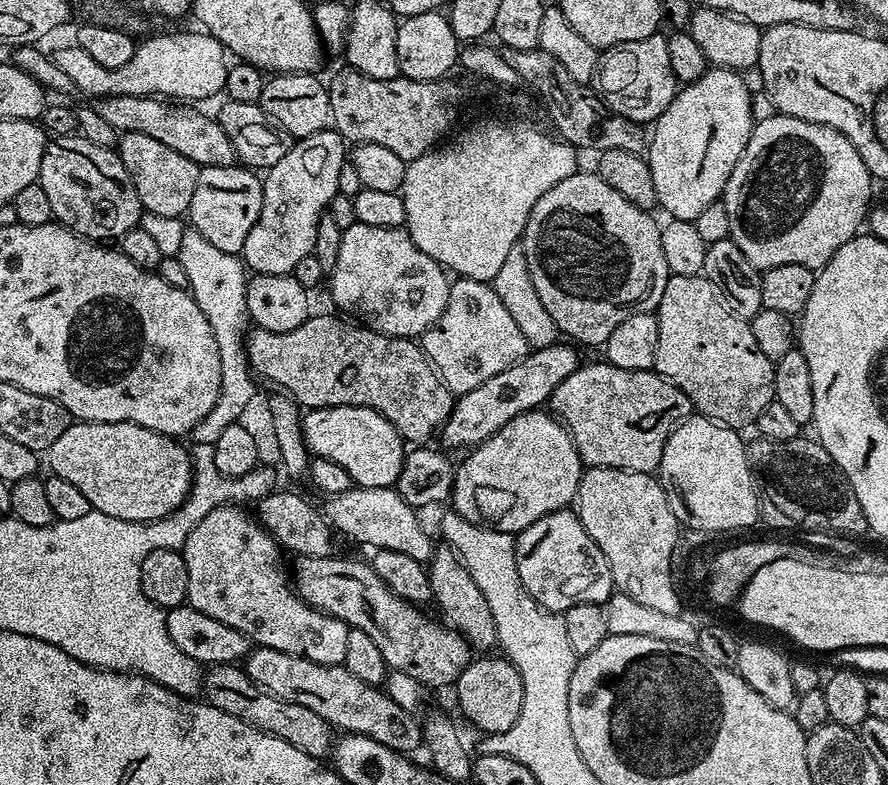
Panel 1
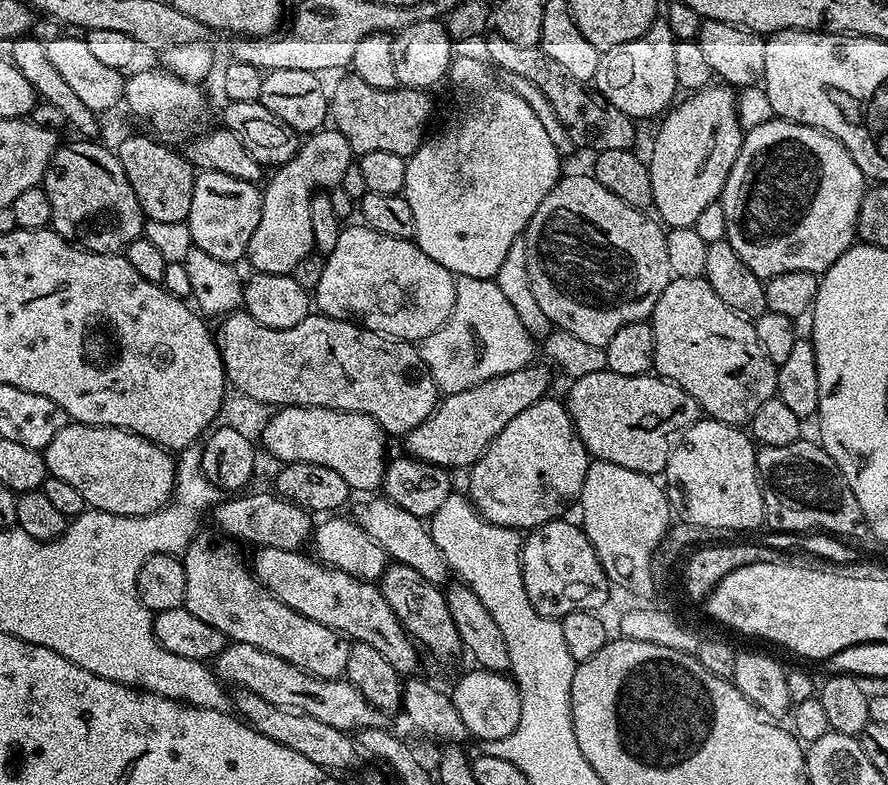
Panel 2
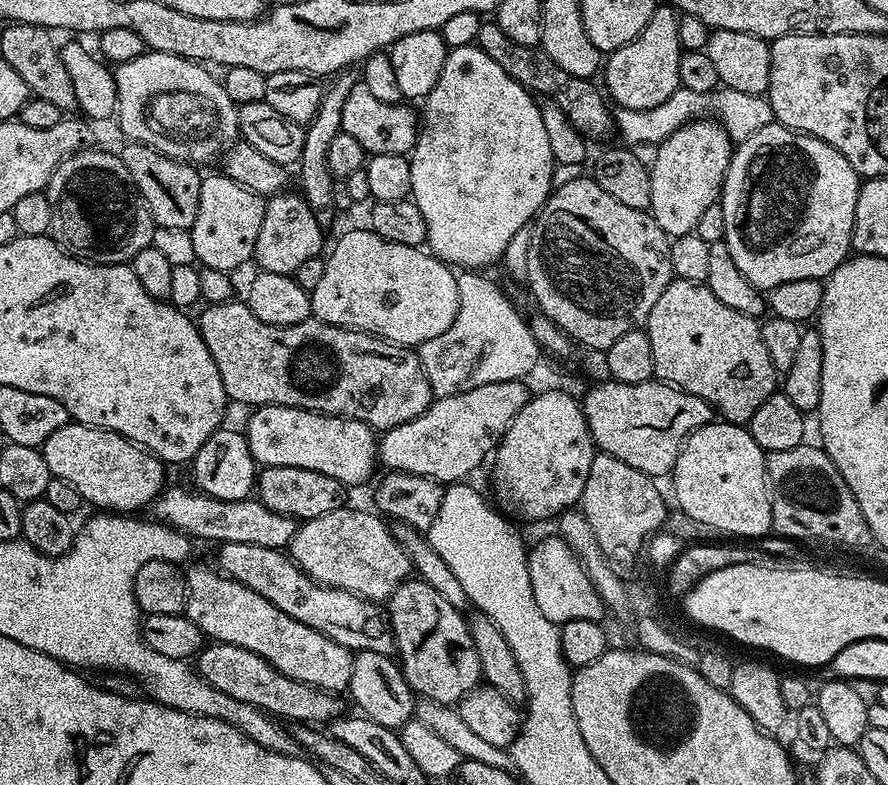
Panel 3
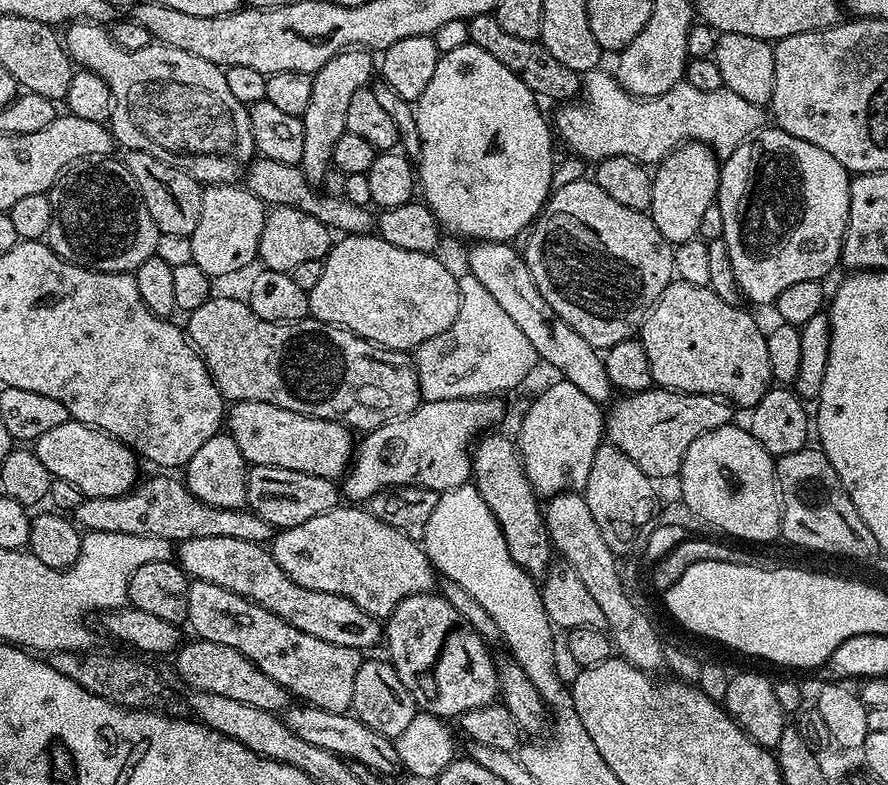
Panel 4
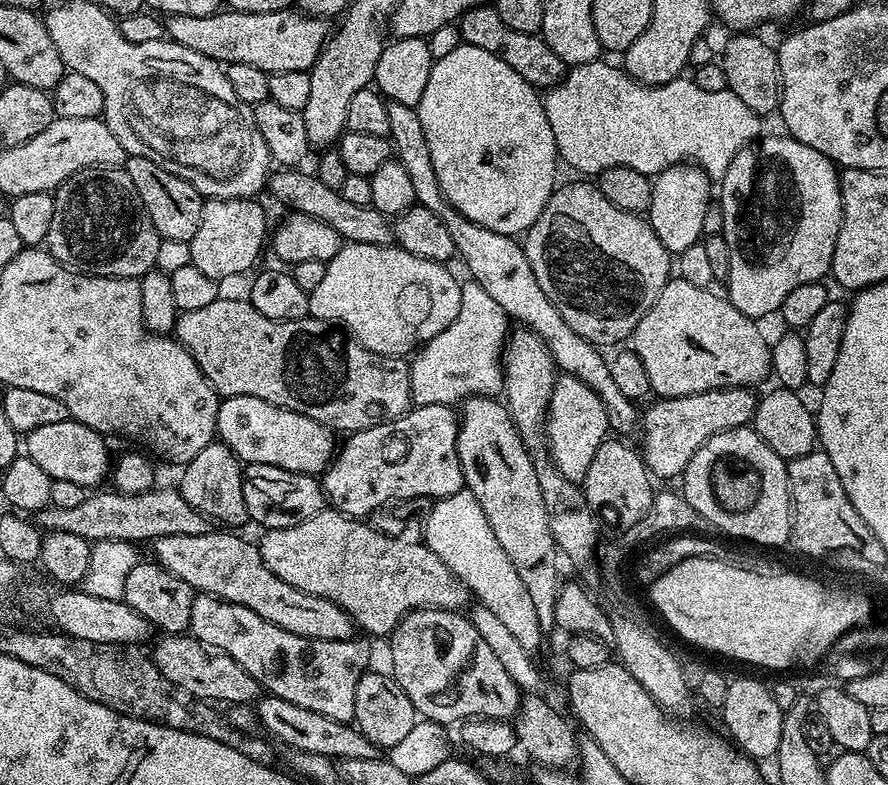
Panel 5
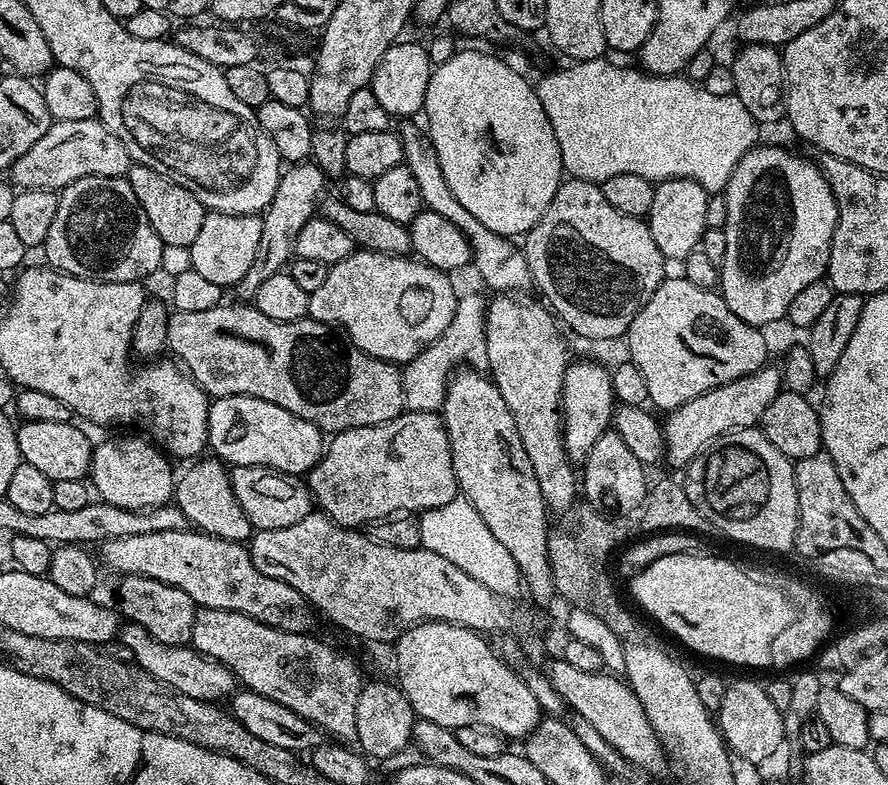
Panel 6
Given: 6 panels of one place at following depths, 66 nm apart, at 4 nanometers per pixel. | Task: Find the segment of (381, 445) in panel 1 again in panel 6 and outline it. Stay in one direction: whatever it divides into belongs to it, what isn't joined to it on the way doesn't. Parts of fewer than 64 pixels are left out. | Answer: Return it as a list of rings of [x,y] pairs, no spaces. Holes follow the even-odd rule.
[[[217,396],[208,405],[208,448],[225,465],[273,468],[303,477],[319,462],[326,447],[325,433],[306,418],[253,396]]]

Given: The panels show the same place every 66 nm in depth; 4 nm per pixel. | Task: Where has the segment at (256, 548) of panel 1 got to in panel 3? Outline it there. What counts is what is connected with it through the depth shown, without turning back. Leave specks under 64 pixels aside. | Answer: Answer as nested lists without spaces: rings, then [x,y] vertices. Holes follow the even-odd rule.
[[[196,564],[186,572],[186,615],[194,622],[194,626],[198,626],[198,630],[204,632],[209,641],[242,646],[242,650],[250,650],[270,662],[270,666],[286,674],[286,678],[306,682],[324,692],[340,694],[347,689],[353,649],[338,646],[338,642],[326,638],[326,634],[318,634],[318,630],[310,630],[310,626],[298,622],[298,618],[282,614],[282,610],[278,610],[274,602],[266,602],[262,594],[254,594],[254,590],[250,590],[242,582],[231,580],[223,572],[212,568]]]

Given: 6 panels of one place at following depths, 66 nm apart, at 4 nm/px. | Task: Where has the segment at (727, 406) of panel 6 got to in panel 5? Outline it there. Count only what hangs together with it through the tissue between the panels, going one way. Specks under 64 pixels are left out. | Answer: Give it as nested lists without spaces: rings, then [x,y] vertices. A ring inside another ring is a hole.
[[[715,388],[709,392],[699,392],[689,396],[666,396],[657,399],[657,404],[652,404],[642,412],[642,432],[644,428],[644,448],[642,455],[644,466],[653,477],[661,476],[664,480],[672,480],[683,477],[690,458],[703,446],[714,434],[743,428],[751,425],[752,415],[756,412],[757,393],[752,388]]]

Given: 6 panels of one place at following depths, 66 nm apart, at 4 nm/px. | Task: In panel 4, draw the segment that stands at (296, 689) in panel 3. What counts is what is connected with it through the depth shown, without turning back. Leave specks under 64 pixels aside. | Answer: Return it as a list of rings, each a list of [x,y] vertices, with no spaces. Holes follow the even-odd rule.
[[[192,638],[192,641],[181,643],[174,653],[176,672],[189,684],[189,689],[210,694],[222,694],[222,698],[234,698],[237,702],[246,702],[246,706],[258,706],[258,710],[266,710],[277,714],[283,713],[290,704],[290,694],[274,678],[262,674],[246,654],[238,654],[230,646],[222,646],[222,642],[210,642]]]

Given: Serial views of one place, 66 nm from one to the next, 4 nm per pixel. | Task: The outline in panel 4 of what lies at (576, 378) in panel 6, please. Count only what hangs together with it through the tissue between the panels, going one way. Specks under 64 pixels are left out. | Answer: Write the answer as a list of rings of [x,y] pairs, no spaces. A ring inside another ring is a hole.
[[[563,378],[555,381],[528,409],[520,420],[520,433],[514,436],[516,451],[520,453],[520,461],[524,463],[524,473],[535,490],[537,497],[547,498],[560,492],[583,493],[586,482],[590,478],[590,465],[594,462],[594,454],[600,448],[602,437],[606,432],[606,424],[602,419],[601,405],[596,404],[578,386],[574,386]]]

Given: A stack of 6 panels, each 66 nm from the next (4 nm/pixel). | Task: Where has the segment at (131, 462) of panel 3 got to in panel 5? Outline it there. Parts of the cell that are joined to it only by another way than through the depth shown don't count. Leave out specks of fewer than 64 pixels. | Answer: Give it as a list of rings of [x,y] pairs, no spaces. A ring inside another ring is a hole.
[[[69,418],[27,433],[23,437],[22,448],[26,455],[34,460],[35,465],[42,466],[52,481],[78,482],[78,486],[92,490],[103,485],[100,483],[107,481],[110,476],[107,443],[109,444],[109,441],[101,433]]]

